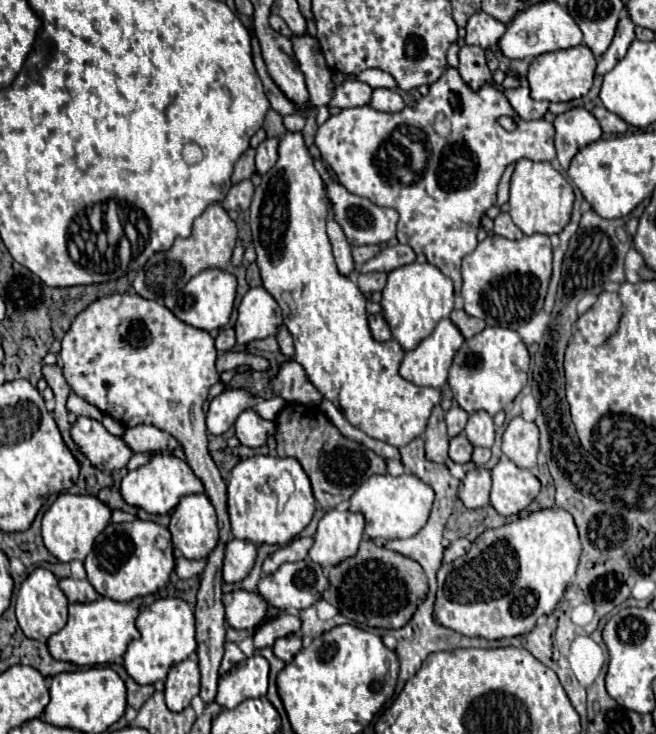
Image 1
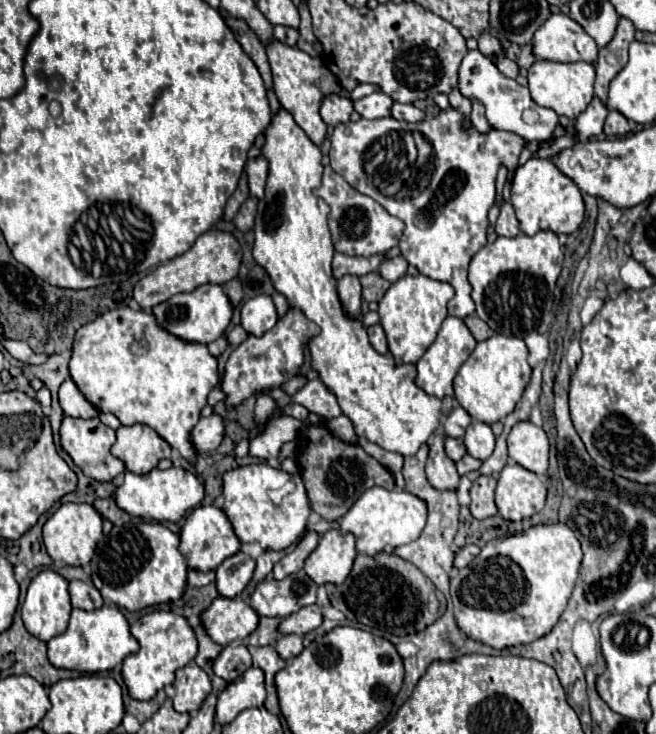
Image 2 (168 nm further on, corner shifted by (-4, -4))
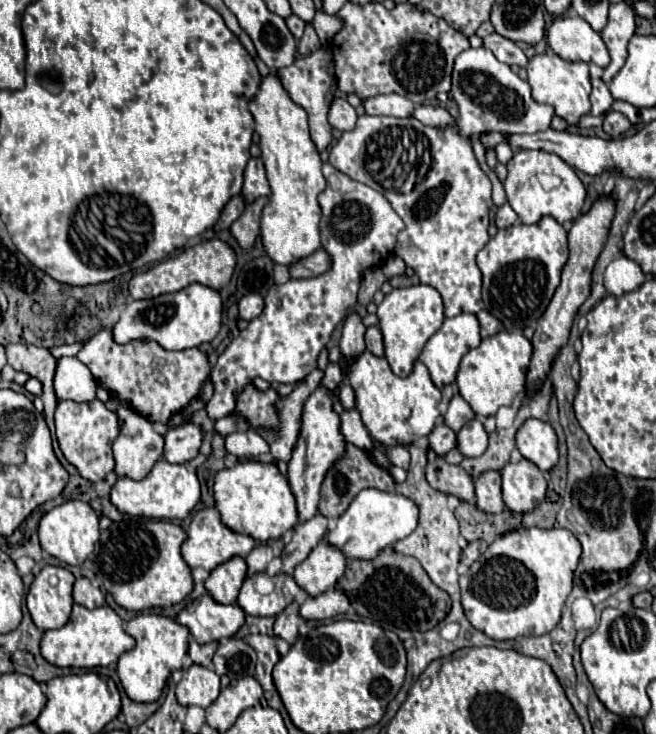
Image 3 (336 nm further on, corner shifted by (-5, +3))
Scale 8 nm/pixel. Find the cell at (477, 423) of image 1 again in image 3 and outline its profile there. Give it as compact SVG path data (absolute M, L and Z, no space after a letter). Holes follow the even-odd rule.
M471 419L459 433L457 433L457 449L465 457L481 457L487 451L489 433L485 431L479 419Z

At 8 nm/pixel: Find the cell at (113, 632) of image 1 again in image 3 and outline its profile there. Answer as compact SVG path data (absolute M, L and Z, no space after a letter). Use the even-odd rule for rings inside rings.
M75 603L67 625L45 631L41 641L41 655L45 655L45 659L49 659L49 663L57 667L107 667L109 663L115 663L125 651L135 647L135 639L123 627L123 619L109 605L87 609Z

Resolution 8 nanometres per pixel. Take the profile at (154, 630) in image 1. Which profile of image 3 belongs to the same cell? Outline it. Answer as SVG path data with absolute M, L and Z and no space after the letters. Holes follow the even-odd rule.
M139 613L127 625L125 631L137 641L135 649L123 653L117 663L117 675L129 699L137 703L149 703L159 699L165 681L175 669L183 667L183 657L187 655L189 629L177 623L173 617L157 615L157 613Z

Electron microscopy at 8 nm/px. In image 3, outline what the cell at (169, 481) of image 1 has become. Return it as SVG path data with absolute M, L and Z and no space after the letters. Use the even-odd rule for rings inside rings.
M159 459L145 479L135 481L135 479L129 479L129 477L119 477L119 481L111 489L111 503L121 513L153 517L153 519L185 519L191 513L191 509L197 505L199 497L201 497L201 487L199 487L197 475L191 469L187 469L187 465L173 465L173 463L167 463L165 459Z

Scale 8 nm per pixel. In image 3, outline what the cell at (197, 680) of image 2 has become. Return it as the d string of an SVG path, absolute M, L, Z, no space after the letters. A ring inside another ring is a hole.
M191 665L183 669L183 677L177 683L177 701L185 707L209 707L219 695L219 675L203 665Z

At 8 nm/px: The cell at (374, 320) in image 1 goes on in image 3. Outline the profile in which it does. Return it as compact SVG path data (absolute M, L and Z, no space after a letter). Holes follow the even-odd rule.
M371 325L367 327L367 333L365 333L365 343L367 343L367 349L373 351L373 355L381 357L383 355L383 335L381 335L381 329L377 325Z

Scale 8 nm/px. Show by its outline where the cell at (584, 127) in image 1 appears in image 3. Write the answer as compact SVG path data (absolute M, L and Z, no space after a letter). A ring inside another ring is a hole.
M595 75L591 79L591 85L593 85L593 91L591 91L591 115L595 115L595 117L605 115L611 109L615 99L611 97L609 87L601 81L599 75Z

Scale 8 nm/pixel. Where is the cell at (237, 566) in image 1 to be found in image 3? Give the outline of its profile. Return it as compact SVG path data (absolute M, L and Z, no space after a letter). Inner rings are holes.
M231 557L229 561L215 567L205 581L205 587L219 603L235 603L243 579L247 575L247 563L243 557Z

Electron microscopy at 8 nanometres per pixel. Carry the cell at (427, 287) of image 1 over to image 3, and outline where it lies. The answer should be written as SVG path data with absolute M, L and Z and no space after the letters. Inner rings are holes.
M423 283L399 287L385 295L383 303L377 309L377 317L379 317L379 329L383 331L385 357L391 365L391 371L399 377L405 377L413 369L413 363L419 357L419 353L423 351L429 337L439 331L439 327L445 319L443 297L435 287L423 285Z

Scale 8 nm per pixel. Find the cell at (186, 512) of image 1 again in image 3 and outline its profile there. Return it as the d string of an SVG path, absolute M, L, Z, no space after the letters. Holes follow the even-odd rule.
M205 507L205 509L195 513L195 517L189 525L189 531L187 531L187 539L181 545L181 553L183 553L183 559L187 561L187 565L191 569L203 567L205 571L213 571L217 565L225 563L227 559L231 559L235 555L245 557L253 549L253 545L255 545L255 541L249 535L235 533L227 525L223 525L219 511L215 507Z

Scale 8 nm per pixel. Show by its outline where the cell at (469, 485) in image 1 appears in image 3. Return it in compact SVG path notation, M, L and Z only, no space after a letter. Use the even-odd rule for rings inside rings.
M485 471L475 481L477 507L485 513L501 513L505 503L501 499L501 475L499 471Z

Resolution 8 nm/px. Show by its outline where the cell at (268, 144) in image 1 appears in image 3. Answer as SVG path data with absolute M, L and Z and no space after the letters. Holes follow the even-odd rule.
M251 157L245 167L245 183L243 183L243 195L247 201L253 201L261 195L269 195L269 183L265 177L265 165L261 159Z

